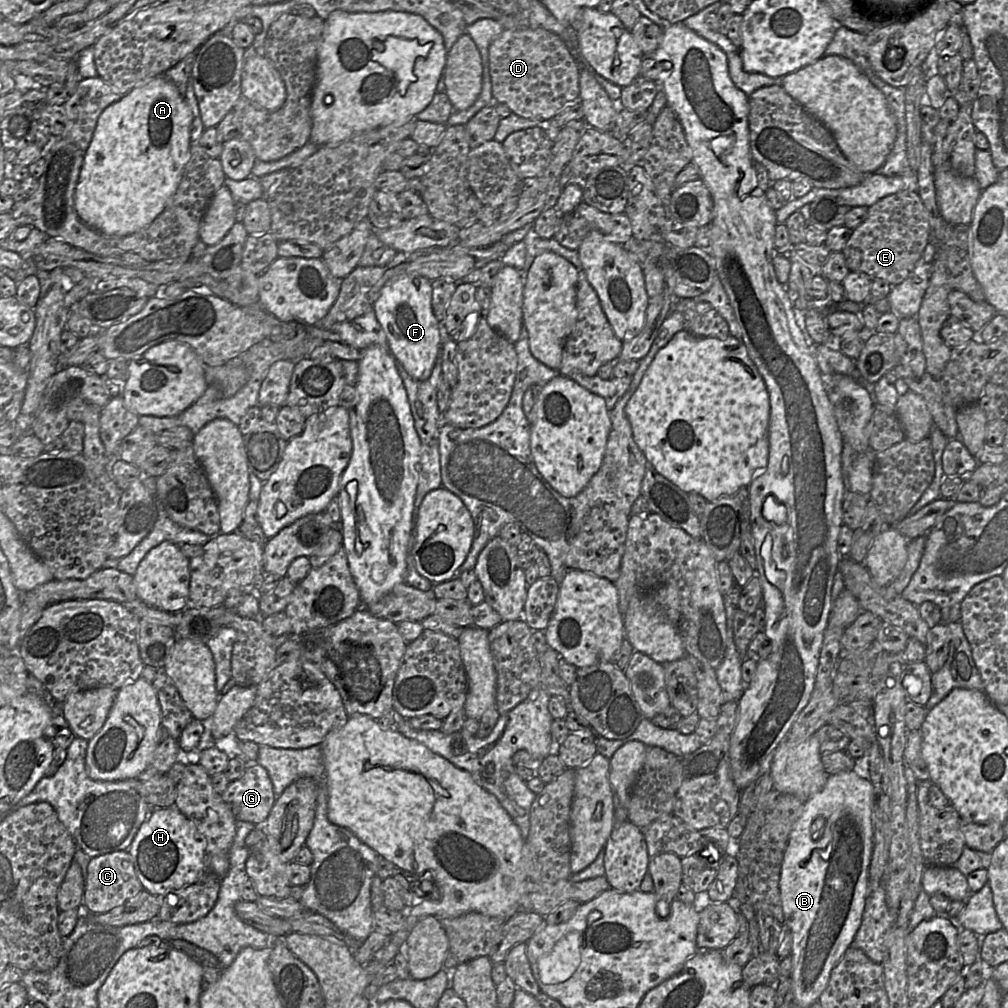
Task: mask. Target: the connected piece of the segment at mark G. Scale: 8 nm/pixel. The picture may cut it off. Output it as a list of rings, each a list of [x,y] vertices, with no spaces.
[[[258,764],[246,768],[240,779],[230,782],[221,797],[237,821],[254,825],[265,823],[276,800],[269,774]]]

